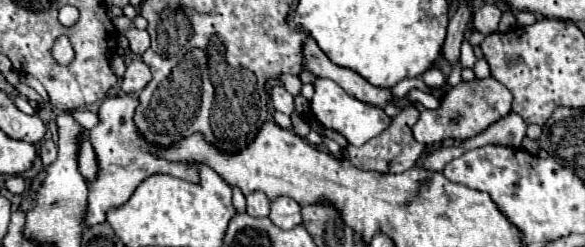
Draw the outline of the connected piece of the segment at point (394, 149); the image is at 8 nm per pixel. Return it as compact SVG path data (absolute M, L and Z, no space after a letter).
M415 105L403 107L403 111L397 117L393 117L391 125L379 137L373 137L361 147L349 145L347 147L349 161L359 169L371 169L371 171L381 171L381 173L403 173L411 169L419 161L421 153L425 151L425 145L413 137L413 125L417 123L417 119L419 119L419 111Z

